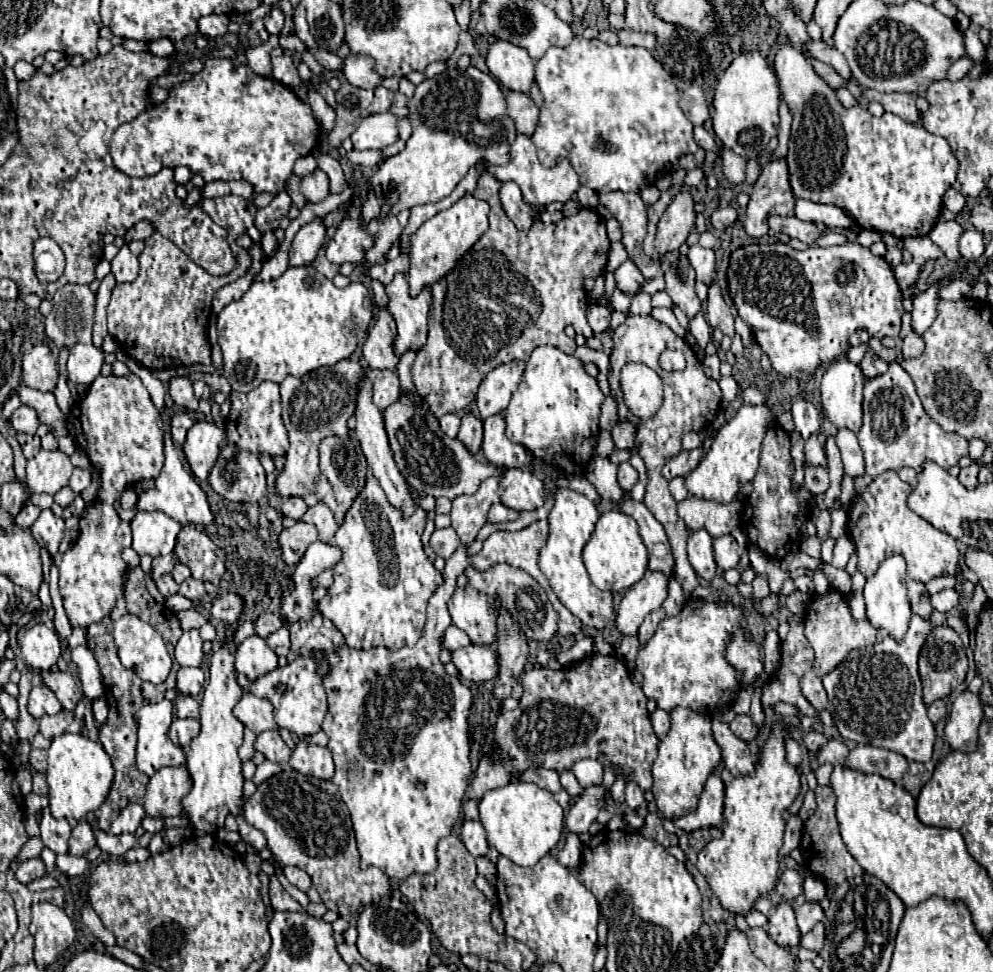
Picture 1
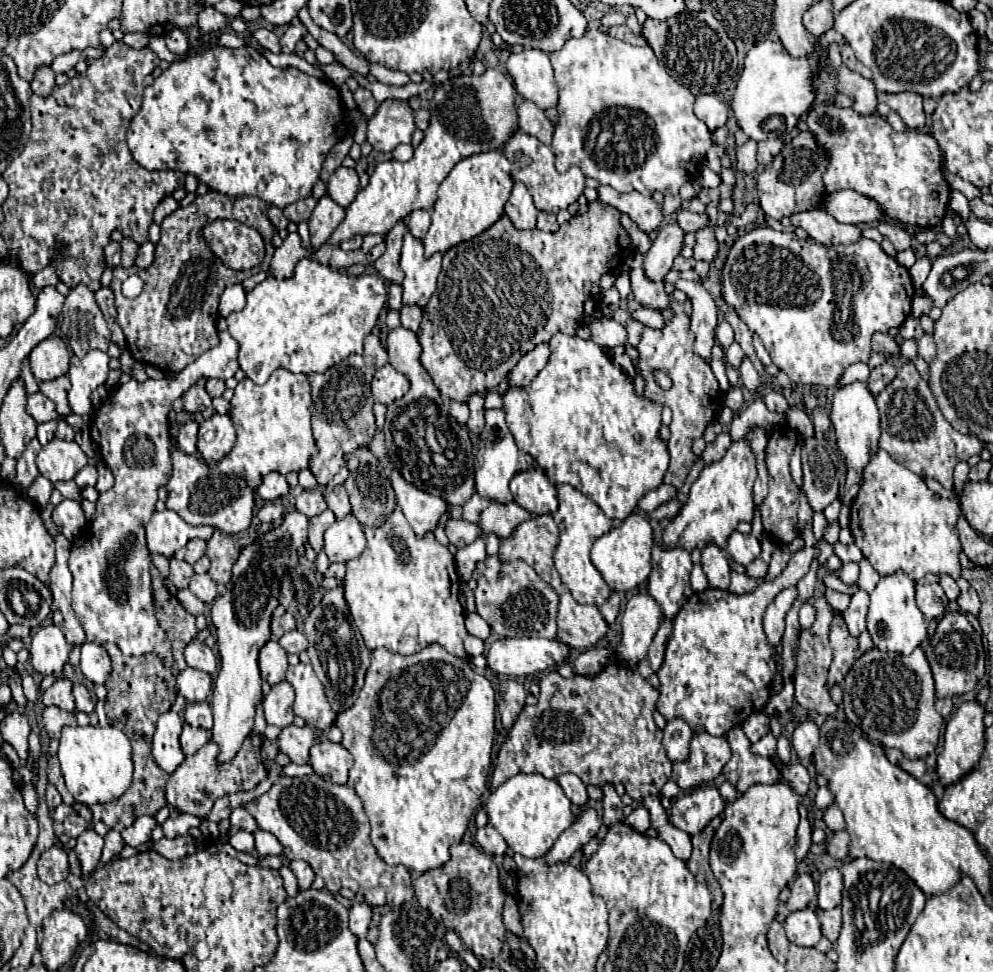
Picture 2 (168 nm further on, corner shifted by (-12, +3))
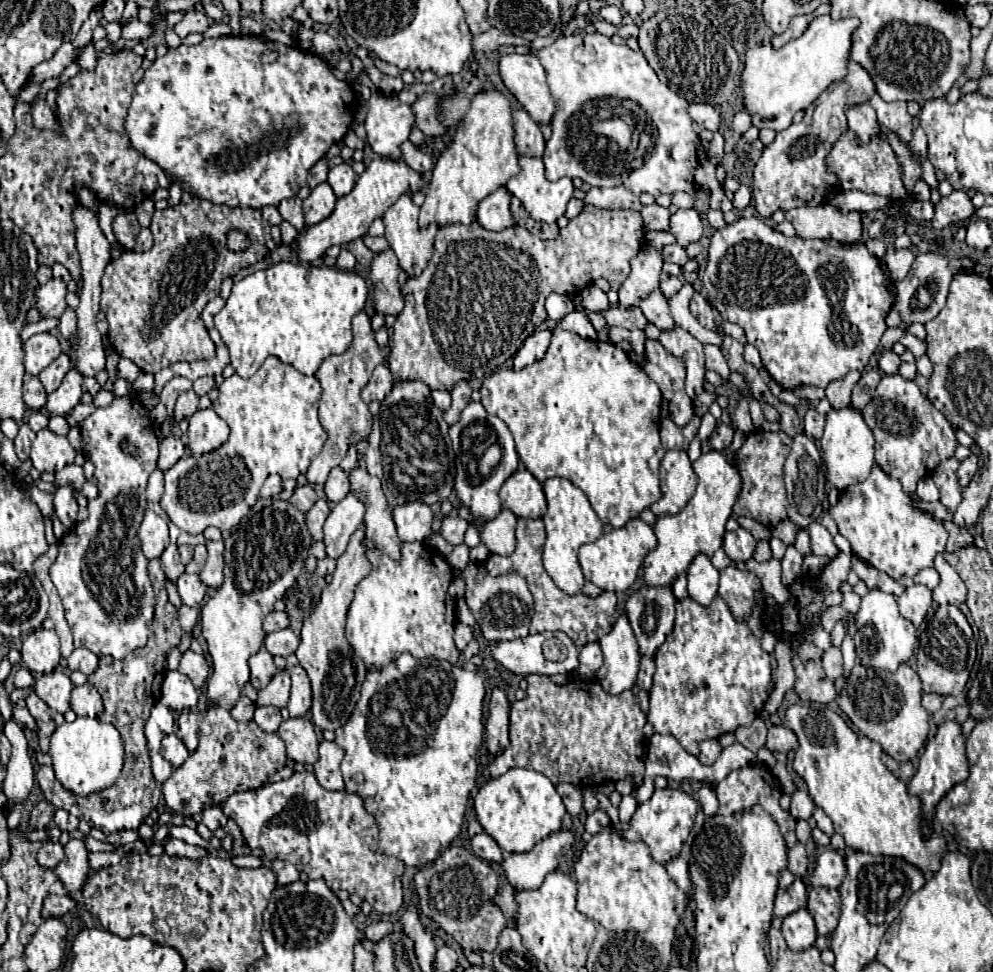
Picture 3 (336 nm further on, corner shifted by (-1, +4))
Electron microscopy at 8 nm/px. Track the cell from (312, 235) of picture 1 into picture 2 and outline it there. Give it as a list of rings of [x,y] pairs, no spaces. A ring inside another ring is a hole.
[[[327,194],[323,198],[319,198],[311,218],[309,218],[309,232],[311,232],[311,246],[319,248],[327,242],[327,238],[331,236],[331,232],[343,222],[345,218],[345,208],[337,206],[337,202],[333,202],[333,198],[329,198]]]

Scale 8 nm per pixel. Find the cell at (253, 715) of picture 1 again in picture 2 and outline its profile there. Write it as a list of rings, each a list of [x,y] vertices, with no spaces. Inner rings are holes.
[[[283,680],[279,684],[275,684],[271,688],[271,692],[263,698],[263,710],[265,710],[265,718],[267,724],[285,728],[293,722],[293,700],[295,700],[295,692],[293,686]]]

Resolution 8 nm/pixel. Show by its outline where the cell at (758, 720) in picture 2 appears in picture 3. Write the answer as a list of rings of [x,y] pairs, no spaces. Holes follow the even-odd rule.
[[[756,717],[748,727],[738,727],[734,735],[736,735],[736,741],[742,743],[744,747],[758,751],[766,743],[766,723],[764,719]]]

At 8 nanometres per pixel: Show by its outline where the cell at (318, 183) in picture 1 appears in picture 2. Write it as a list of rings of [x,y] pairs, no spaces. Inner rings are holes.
[[[341,166],[339,170],[335,170],[335,174],[331,176],[329,184],[327,184],[327,194],[343,208],[347,208],[355,196],[359,192],[359,176],[355,172],[355,168],[345,168]]]

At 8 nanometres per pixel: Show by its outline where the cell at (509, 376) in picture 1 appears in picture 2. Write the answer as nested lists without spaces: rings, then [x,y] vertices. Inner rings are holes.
[[[547,342],[535,346],[531,352],[527,352],[517,362],[517,366],[509,372],[509,386],[527,386],[543,370],[543,366],[549,360],[549,354],[551,354],[551,350],[549,350]]]

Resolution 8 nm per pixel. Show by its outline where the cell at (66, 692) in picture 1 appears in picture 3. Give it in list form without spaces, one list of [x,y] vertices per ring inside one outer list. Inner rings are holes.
[[[88,683],[72,689],[70,705],[78,717],[96,717],[102,713],[102,701],[98,697],[98,691]]]

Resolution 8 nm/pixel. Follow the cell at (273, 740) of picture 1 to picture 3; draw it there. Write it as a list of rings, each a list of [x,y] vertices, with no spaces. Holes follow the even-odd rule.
[[[298,717],[282,721],[278,737],[286,743],[288,759],[304,765],[312,765],[318,759],[318,737],[314,733],[314,725],[310,719]]]

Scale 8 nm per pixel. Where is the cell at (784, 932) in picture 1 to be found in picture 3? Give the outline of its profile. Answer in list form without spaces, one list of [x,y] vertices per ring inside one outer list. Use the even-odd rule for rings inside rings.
[[[806,909],[790,913],[782,921],[782,935],[792,951],[802,951],[814,945],[816,941],[816,927],[814,919]]]

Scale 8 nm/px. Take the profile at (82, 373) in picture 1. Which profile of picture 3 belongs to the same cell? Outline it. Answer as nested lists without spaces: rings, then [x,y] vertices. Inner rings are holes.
[[[72,367],[66,373],[62,385],[52,395],[48,395],[46,409],[56,415],[68,415],[82,399],[82,385],[84,385],[84,375],[76,367]]]

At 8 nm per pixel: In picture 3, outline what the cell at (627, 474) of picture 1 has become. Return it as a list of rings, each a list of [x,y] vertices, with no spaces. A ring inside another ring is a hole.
[[[556,329],[544,359],[518,373],[514,369],[500,369],[492,373],[484,379],[480,393],[484,409],[500,417],[512,431],[516,453],[526,469],[540,483],[550,477],[572,481],[586,493],[602,523],[622,527],[628,519],[638,517],[642,509],[662,497],[658,481],[658,467],[664,457],[658,437],[662,401],[660,387],[646,377],[640,365],[630,361],[626,351],[618,349],[614,343],[598,343],[582,339],[572,331]]]

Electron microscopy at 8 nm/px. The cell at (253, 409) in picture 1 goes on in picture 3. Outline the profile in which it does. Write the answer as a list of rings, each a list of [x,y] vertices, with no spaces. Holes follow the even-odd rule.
[[[268,357],[262,363],[262,367],[256,371],[256,375],[250,379],[232,375],[220,385],[218,391],[220,391],[220,397],[214,401],[212,407],[230,427],[228,441],[210,455],[202,455],[198,459],[194,455],[186,455],[164,473],[166,489],[160,499],[160,507],[166,511],[166,515],[170,517],[174,525],[178,525],[190,535],[202,533],[210,525],[218,527],[220,531],[236,527],[240,519],[254,507],[258,499],[258,489],[262,487],[268,475],[278,474],[284,480],[296,479],[300,474],[306,474],[310,461],[320,453],[326,441],[326,431],[322,429],[318,421],[318,401],[320,401],[322,389],[316,377],[302,375],[294,367],[278,361],[278,357]],[[204,457],[212,457],[210,481],[208,481],[210,461]]]

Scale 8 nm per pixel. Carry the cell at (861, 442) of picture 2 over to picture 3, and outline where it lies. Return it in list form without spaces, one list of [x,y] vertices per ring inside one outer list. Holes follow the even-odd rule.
[[[846,405],[840,409],[832,407],[828,411],[820,447],[828,469],[828,479],[832,485],[836,485],[838,491],[844,491],[852,483],[860,483],[870,475],[872,463],[874,463],[874,435],[866,425],[862,413],[852,405]]]

